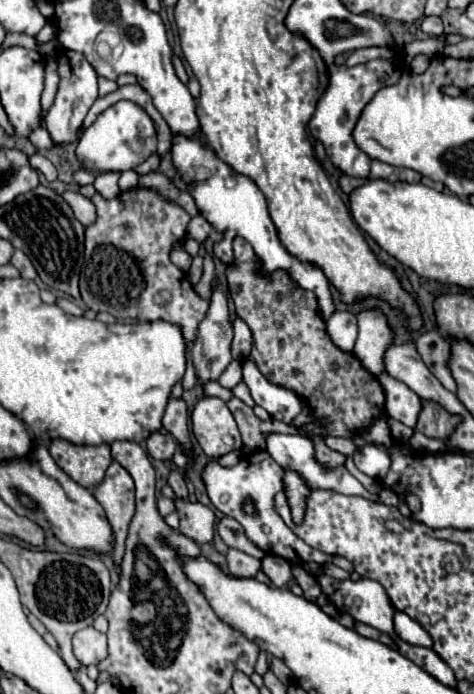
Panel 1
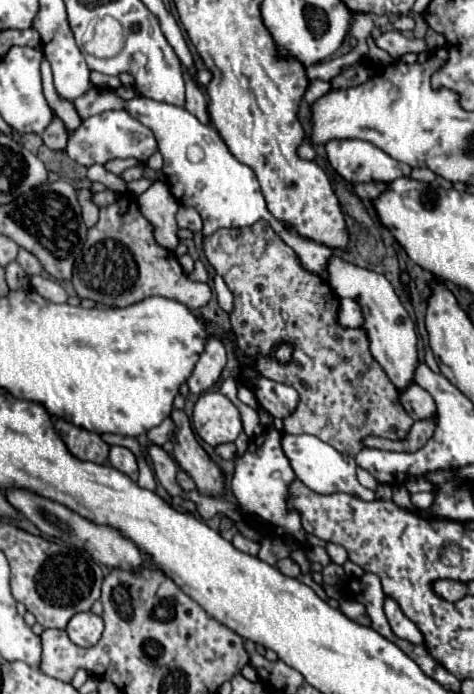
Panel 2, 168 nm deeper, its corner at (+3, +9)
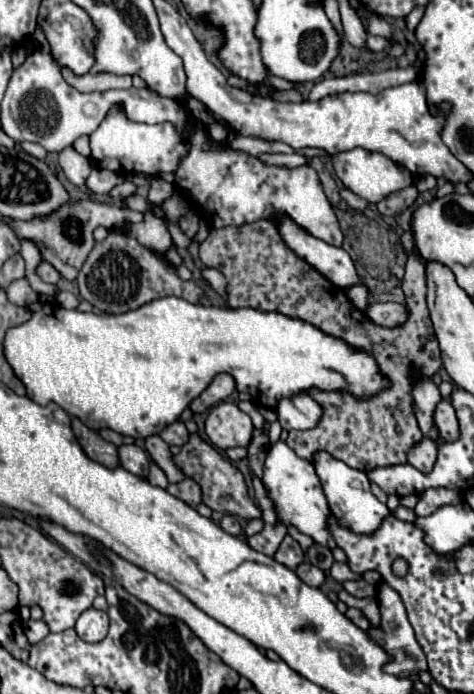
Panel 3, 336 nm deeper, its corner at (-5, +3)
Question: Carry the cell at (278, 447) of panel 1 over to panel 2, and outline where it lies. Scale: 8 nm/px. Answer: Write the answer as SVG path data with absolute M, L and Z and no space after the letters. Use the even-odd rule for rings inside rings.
M281 434L281 448L285 452L285 456L289 458L289 464L295 472L295 476L313 492L317 494L333 494L333 492L349 492L349 494L357 494L363 500L375 500L375 492L367 490L365 486L359 484L357 476L355 476L355 460L351 456L343 456L341 452L337 452L331 444L309 436L309 434Z

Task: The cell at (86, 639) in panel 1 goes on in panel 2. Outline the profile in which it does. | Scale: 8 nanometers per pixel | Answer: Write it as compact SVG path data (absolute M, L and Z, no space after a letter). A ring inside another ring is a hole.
M93 612L75 614L67 624L67 636L73 640L73 644L83 648L97 644L101 634L103 634L103 620Z

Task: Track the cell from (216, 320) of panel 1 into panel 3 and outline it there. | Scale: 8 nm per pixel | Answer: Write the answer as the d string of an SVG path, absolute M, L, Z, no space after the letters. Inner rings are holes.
M219 374L219 376L215 376L215 380L209 384L209 388L191 402L189 408L191 408L195 414L201 414L201 412L205 412L207 408L215 406L217 402L225 400L227 396L231 396L233 390L235 390L235 380L233 380L229 374Z

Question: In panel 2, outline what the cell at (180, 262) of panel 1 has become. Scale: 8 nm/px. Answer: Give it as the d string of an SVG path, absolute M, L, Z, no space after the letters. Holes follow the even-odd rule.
M157 180L147 192L137 196L137 202L143 216L155 228L157 244L173 252L179 246L179 236L177 236L179 228L175 222L175 212L179 208L179 202L169 192L169 186L163 180Z

